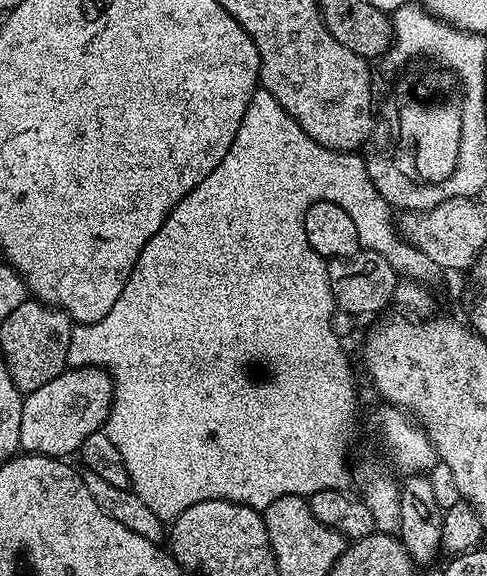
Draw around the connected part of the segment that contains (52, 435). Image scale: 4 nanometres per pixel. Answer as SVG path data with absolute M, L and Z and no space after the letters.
M94 365L66 368L51 383L39 387L39 391L24 394L23 420L19 423L21 449L58 459L68 458L68 453L76 454L87 435L104 430L112 402L113 379L105 370Z

